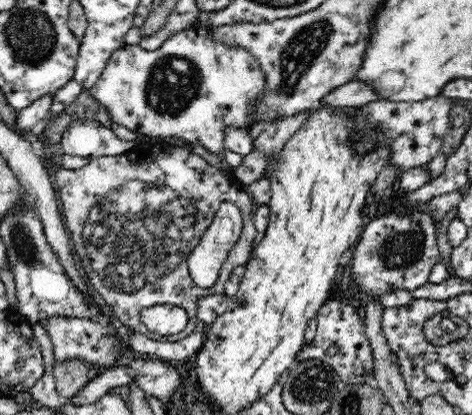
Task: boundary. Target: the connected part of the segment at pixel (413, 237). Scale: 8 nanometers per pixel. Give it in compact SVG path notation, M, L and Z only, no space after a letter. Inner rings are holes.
M393 201L388 213L374 217L362 231L359 241L353 249L352 279L368 296L380 298L394 289L412 292L428 282L431 270L440 262L440 250L436 245L436 227L434 219L424 210L408 210Z

